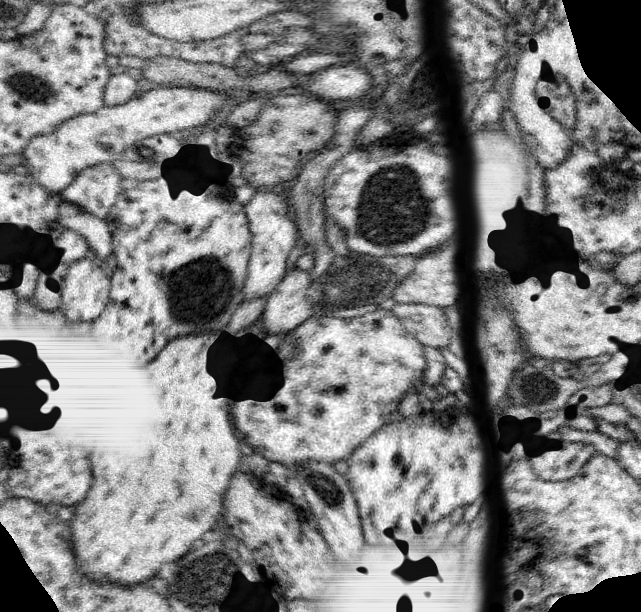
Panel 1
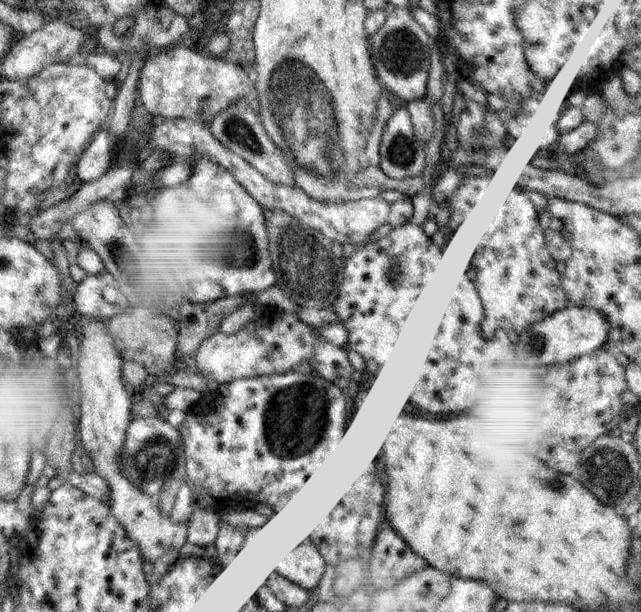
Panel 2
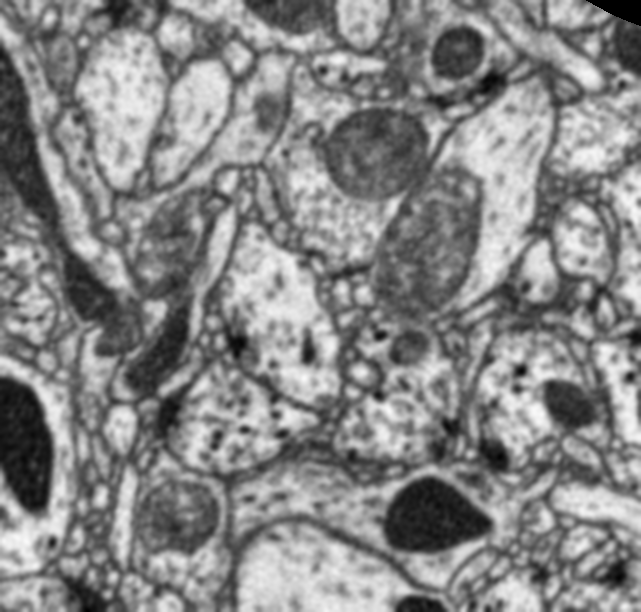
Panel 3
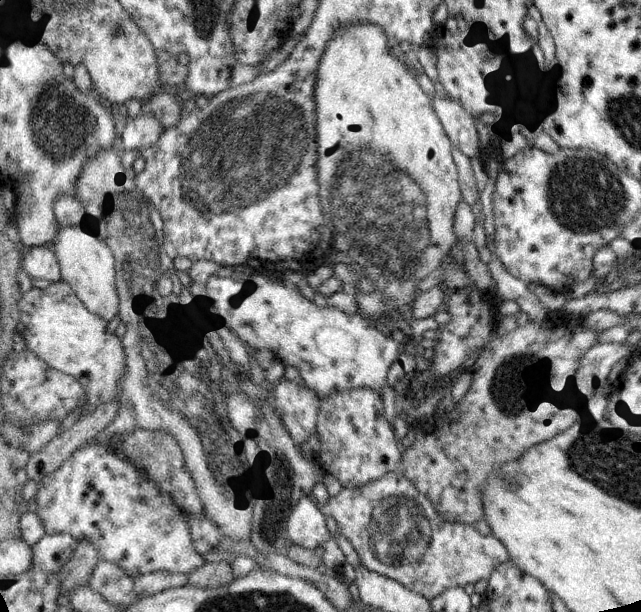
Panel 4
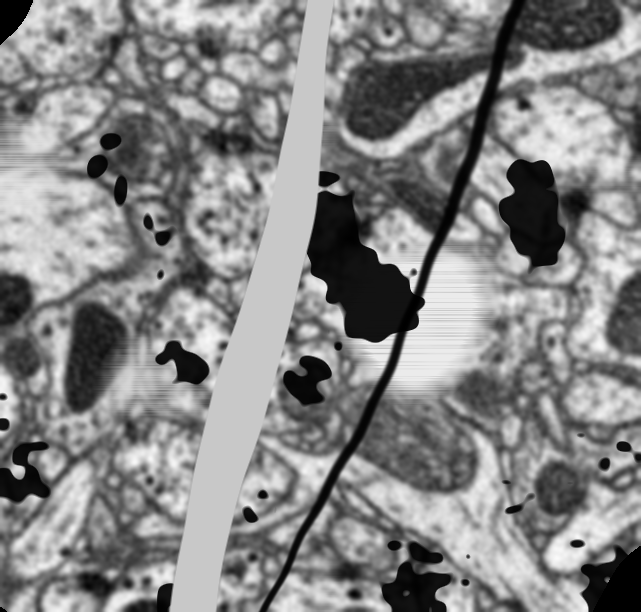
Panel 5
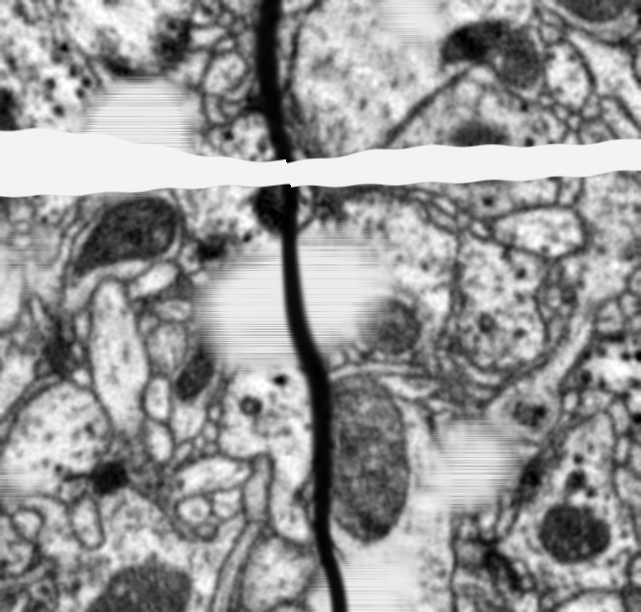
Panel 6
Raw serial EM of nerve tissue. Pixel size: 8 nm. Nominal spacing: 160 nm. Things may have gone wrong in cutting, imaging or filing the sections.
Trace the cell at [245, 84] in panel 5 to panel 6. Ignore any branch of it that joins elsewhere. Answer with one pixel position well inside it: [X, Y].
[186, 73]

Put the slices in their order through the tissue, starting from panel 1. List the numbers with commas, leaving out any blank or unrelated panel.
1, 2, 6, 5, 3, 4

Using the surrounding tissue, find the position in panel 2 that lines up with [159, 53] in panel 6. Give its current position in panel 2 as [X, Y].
[215, 567]

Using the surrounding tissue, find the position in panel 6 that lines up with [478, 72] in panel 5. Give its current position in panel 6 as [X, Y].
[59, 297]

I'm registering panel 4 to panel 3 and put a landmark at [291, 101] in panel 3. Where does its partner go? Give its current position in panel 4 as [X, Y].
[139, 200]

